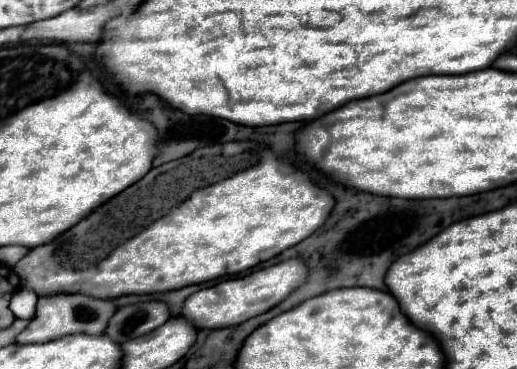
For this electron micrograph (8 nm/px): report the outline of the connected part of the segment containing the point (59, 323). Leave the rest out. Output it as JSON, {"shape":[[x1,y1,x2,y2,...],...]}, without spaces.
{"shape":[[54,294,54,296,40,296,36,304,36,314,30,324,16,336,18,344,32,344,32,342,48,342,66,334,86,332,86,334,102,334,108,326,108,320,116,312,114,300,92,298,88,294]]}

